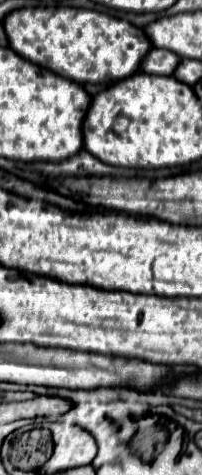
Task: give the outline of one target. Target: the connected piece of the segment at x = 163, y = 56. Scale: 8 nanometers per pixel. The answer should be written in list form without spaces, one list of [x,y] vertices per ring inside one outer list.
[[[155,49],[155,51],[147,53],[147,59],[143,59],[143,73],[171,75],[177,65],[179,65],[177,55],[173,55],[167,49]]]

